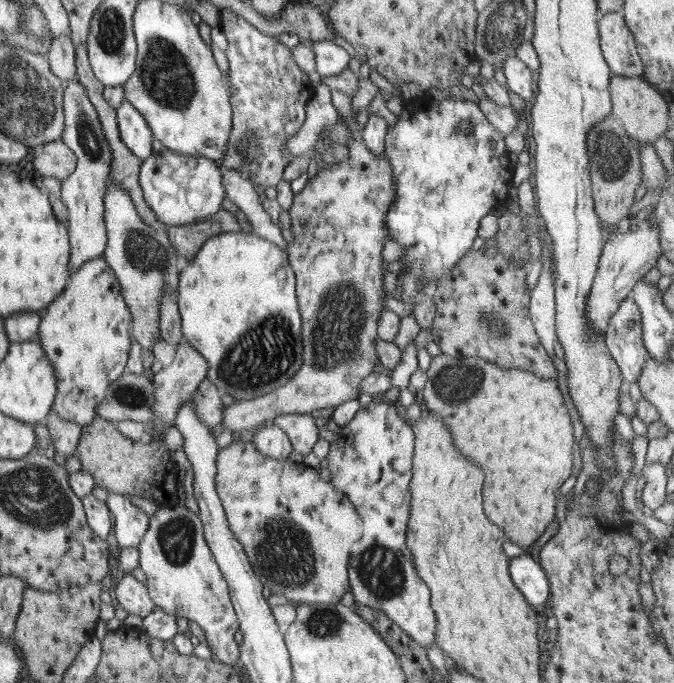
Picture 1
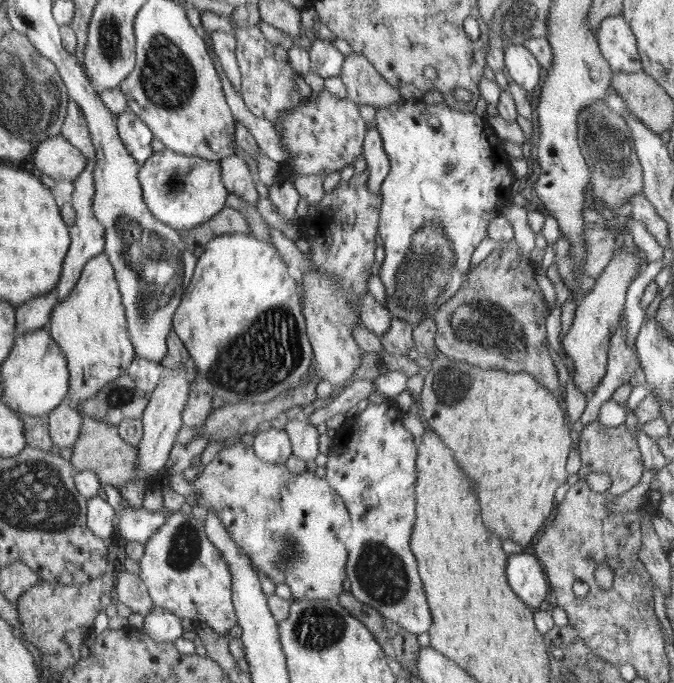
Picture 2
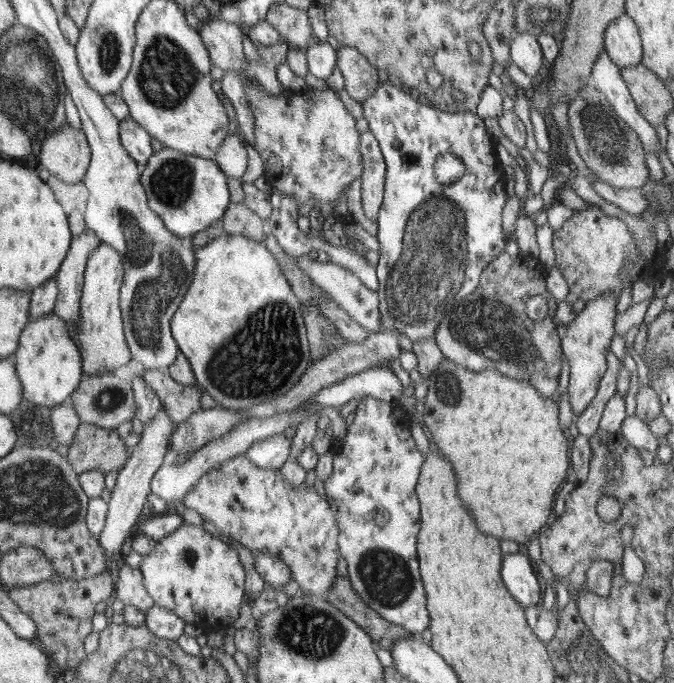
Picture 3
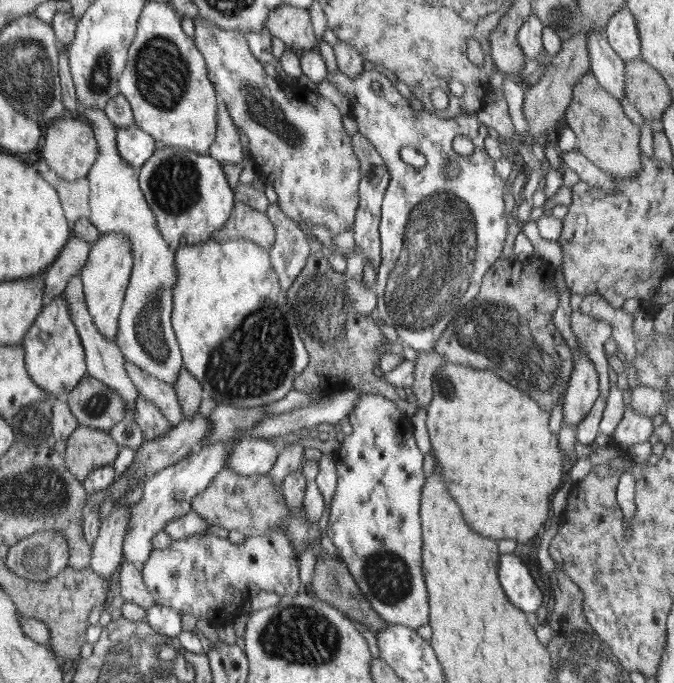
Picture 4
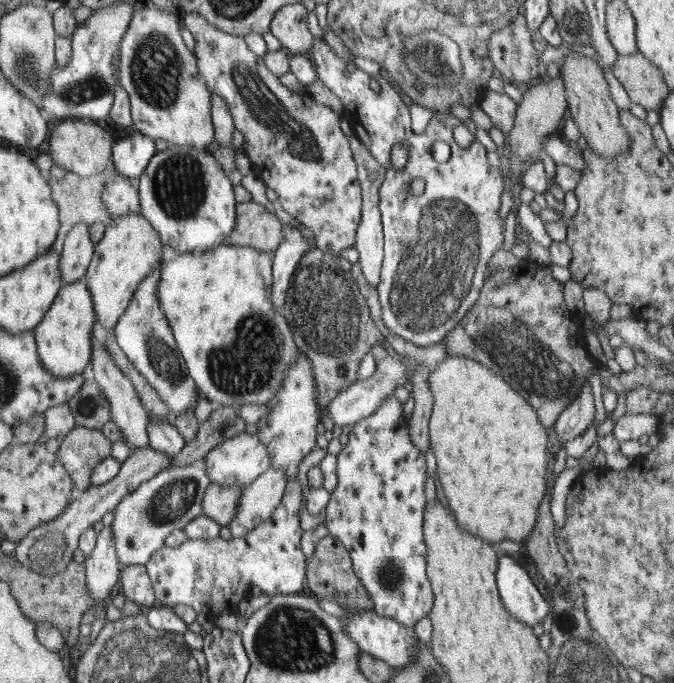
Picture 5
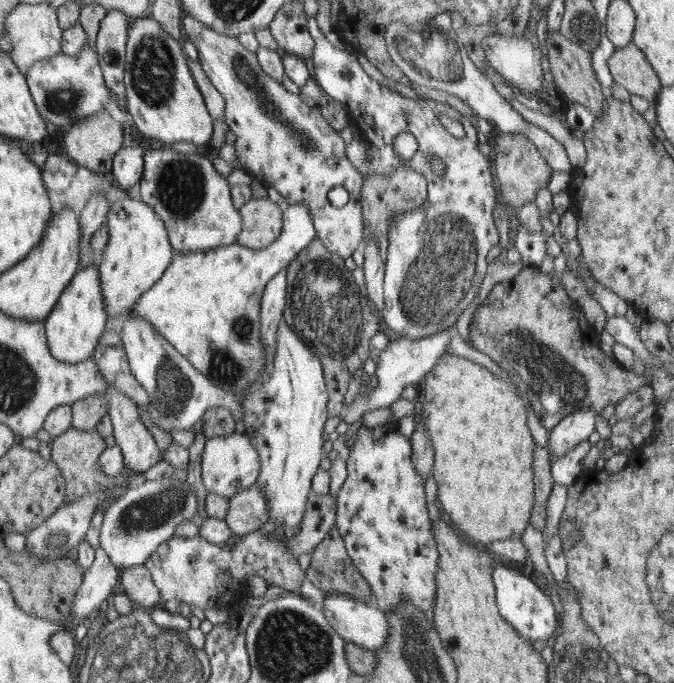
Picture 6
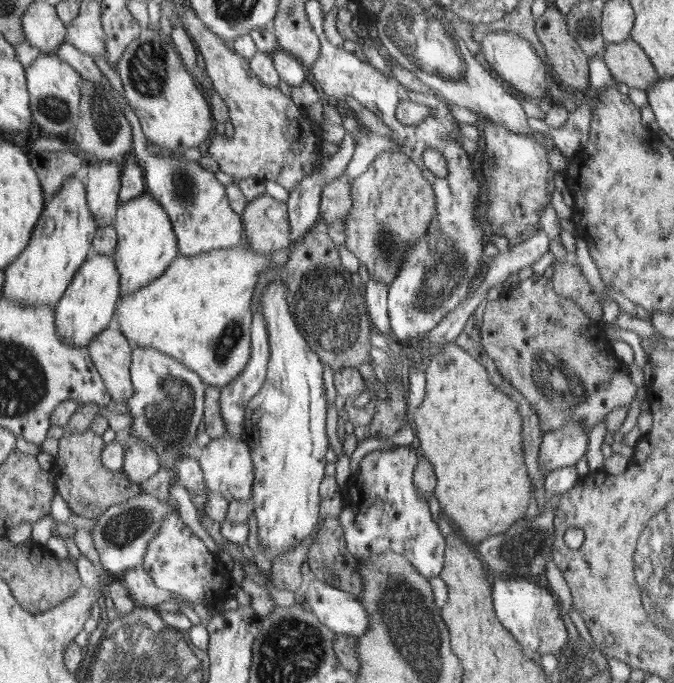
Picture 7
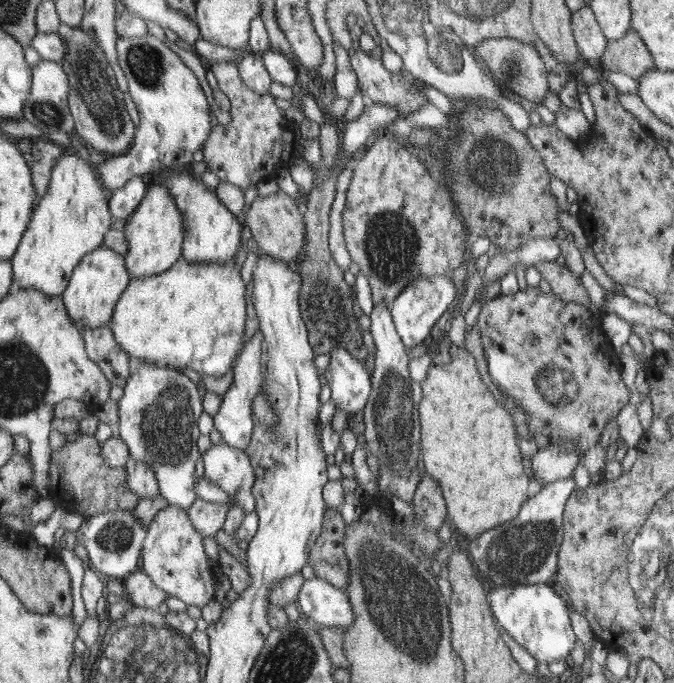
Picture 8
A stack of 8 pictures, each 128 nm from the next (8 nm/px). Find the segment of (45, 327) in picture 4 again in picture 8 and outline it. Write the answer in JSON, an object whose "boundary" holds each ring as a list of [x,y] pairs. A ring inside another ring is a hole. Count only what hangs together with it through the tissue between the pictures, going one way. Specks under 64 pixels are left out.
{"boundary":[[[106,246],[96,248],[75,268],[69,286],[63,292],[63,303],[68,316],[80,330],[109,325],[114,318],[115,306],[119,296],[130,286],[131,275],[126,265],[126,257]]]}

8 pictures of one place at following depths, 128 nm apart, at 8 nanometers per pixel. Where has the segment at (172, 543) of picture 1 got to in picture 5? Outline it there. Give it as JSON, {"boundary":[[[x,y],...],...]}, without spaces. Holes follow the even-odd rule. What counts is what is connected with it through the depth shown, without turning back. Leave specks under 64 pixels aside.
{"boundary":[[[296,480],[287,483],[287,490],[283,500],[276,507],[271,519],[256,527],[243,537],[224,540],[222,537],[212,539],[186,539],[176,547],[164,546],[156,551],[150,562],[145,563],[147,572],[150,574],[151,583],[154,585],[156,596],[159,597],[161,606],[174,607],[176,604],[192,606],[199,614],[204,612],[210,618],[218,616],[219,612],[229,610],[235,614],[236,604],[245,596],[249,595],[251,586],[259,586],[262,593],[270,596],[298,594],[298,590],[304,586],[306,578],[306,558],[300,550],[300,500],[302,500],[302,484]]]}

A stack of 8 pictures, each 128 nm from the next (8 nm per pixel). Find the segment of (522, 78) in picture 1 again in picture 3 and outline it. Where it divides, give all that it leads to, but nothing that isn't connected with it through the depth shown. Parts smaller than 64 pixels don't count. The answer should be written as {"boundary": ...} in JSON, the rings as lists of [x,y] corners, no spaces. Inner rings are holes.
{"boundary":[[[531,32],[516,34],[511,42],[511,62],[514,62],[532,80],[533,76],[542,70],[544,55],[540,43]]]}

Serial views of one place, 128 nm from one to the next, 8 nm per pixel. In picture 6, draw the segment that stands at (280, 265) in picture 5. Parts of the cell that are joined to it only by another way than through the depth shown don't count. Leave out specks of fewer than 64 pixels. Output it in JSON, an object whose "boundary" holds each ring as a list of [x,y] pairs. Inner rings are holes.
{"boundary":[[[284,268],[267,284],[262,296],[263,344],[267,356],[275,355],[275,338],[279,324],[284,320],[283,312],[287,299],[287,268]]]}

